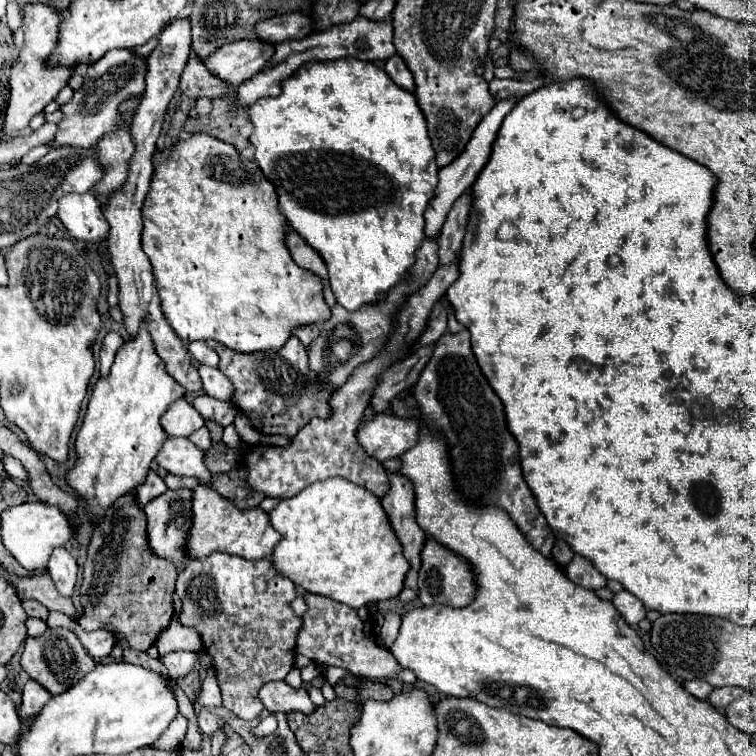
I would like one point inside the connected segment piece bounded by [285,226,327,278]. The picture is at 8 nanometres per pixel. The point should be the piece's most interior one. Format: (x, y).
(309, 259)

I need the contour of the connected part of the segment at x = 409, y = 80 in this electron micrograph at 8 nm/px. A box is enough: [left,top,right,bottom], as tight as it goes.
[385,56,415,92]

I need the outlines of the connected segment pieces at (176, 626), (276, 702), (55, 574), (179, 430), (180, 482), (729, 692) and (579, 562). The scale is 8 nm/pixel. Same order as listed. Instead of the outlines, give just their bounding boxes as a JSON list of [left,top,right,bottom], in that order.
[[155,622,203,654],[259,682,315,714],[49,548,77,596],[161,398,205,438],[163,474,199,490],[709,688,745,710],[565,556,607,590]]

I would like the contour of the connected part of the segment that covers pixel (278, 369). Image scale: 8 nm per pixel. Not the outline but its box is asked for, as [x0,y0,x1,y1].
[207,338,331,438]

